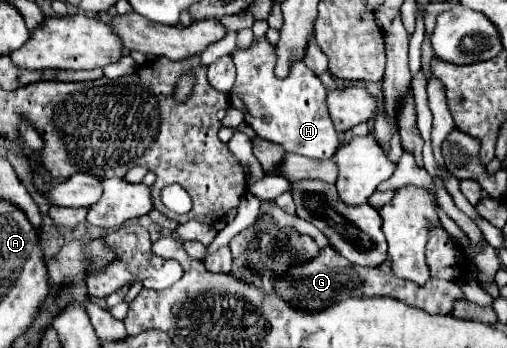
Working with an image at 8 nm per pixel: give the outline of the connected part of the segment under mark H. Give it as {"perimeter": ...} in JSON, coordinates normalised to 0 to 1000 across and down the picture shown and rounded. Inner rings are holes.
{"perimeter":[[[527,106],[503,112],[487,141],[464,141],[456,164],[467,193],[467,233],[452,261],[452,296],[471,319],[479,313],[483,348],[499,376],[519,399],[554,411],[570,440],[606,445],[613,457],[653,457],[673,399],[645,325],[645,256],[598,170],[574,175],[566,221],[546,221],[546,129],[535,129]]]}

